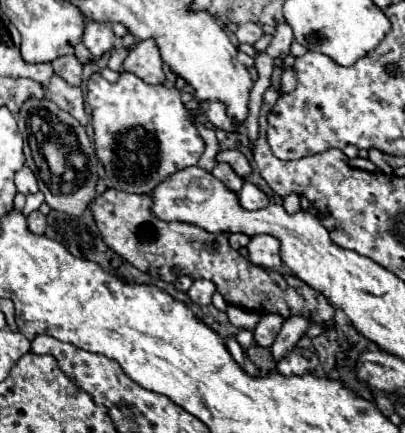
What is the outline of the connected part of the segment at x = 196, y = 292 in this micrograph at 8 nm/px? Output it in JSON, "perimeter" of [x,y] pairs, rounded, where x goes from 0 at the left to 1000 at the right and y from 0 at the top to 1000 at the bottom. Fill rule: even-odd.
{"perimeter":[[[484,644],[479,658],[464,672],[469,691],[479,700],[489,700],[489,704],[519,704],[528,677],[533,677],[533,658],[523,649],[514,649],[514,644]]]}

